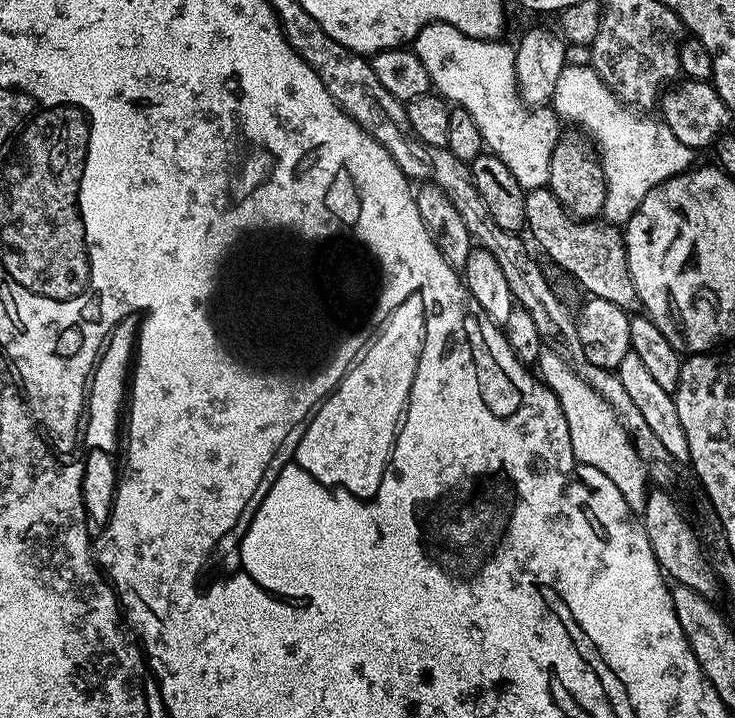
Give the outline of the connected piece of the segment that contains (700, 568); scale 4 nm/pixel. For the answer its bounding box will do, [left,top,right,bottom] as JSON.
[642,490,718,598]

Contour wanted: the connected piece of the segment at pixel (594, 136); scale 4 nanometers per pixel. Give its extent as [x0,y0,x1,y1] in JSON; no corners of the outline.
[550,63,693,225]

